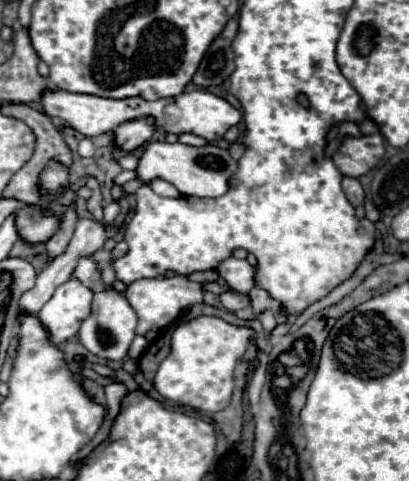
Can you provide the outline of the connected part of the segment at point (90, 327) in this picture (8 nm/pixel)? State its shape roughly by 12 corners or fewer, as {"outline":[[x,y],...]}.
{"outline":[[97,260],[73,276],[93,290],[79,340],[107,360],[123,360],[137,314],[107,286]]}

